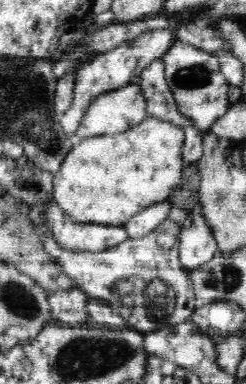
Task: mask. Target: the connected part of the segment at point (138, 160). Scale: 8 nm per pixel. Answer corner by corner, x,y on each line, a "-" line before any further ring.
147,116
141,124
114,135
94,136
75,141
53,180
53,200
72,220
82,224
125,225
140,212
162,201
172,200
181,184
184,130
170,122

